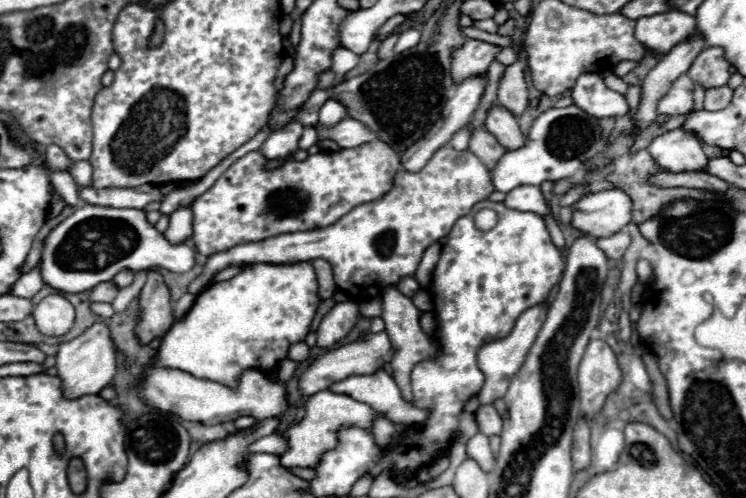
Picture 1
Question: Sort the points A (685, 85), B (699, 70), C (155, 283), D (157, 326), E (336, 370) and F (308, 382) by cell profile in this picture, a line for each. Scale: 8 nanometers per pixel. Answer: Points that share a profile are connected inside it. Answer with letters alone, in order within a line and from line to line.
A
B
C D
E F

